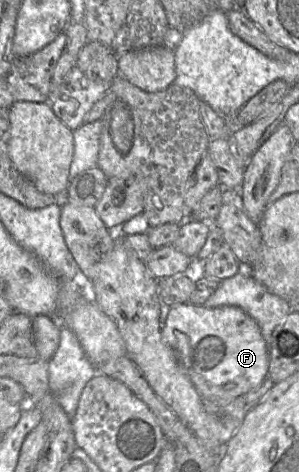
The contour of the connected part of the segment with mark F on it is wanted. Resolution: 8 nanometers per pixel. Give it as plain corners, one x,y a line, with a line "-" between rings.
193,303
171,305
162,336
188,373
202,399
228,404
268,377
267,342
258,323
236,306
208,308

